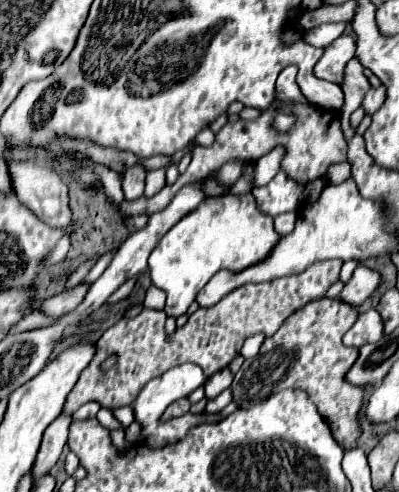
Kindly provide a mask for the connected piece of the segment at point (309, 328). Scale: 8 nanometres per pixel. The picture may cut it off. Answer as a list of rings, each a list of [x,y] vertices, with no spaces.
[[[316,300],[306,304],[304,308],[296,310],[292,316],[288,316],[288,320],[278,328],[276,334],[268,336],[260,348],[260,354],[246,360],[244,366],[236,372],[234,382],[232,382],[232,402],[238,404],[238,408],[250,408],[256,402],[264,402],[268,396],[278,394],[286,388],[298,388],[304,390],[308,394],[308,398],[314,402],[314,406],[318,408],[320,416],[324,418],[324,422],[328,424],[332,438],[336,440],[336,444],[342,450],[352,450],[356,448],[356,440],[362,434],[360,428],[360,410],[364,406],[364,386],[354,386],[348,380],[344,380],[346,372],[352,368],[352,364],[358,358],[358,348],[346,348],[342,344],[342,336],[344,332],[356,322],[358,318],[358,308],[354,306],[344,306],[344,302],[336,302],[334,300]]]

